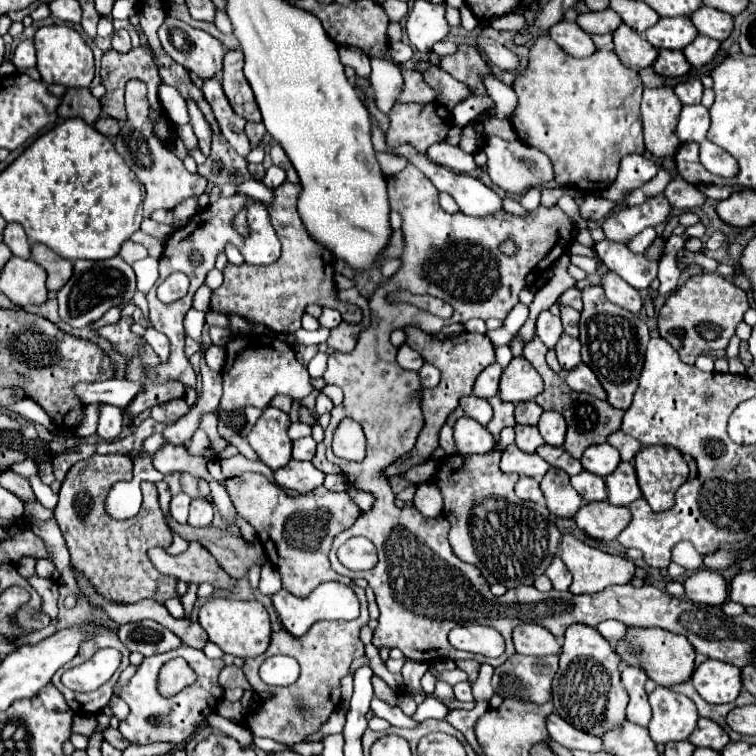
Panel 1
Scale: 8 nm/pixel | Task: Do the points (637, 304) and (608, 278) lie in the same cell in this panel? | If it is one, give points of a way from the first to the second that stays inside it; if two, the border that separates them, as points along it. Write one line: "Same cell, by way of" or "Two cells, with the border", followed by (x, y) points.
Same cell, by way of (634, 304)

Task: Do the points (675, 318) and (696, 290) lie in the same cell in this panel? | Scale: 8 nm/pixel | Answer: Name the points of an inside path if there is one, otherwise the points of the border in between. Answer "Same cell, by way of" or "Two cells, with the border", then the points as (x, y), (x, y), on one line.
Same cell, by way of (689, 301)

